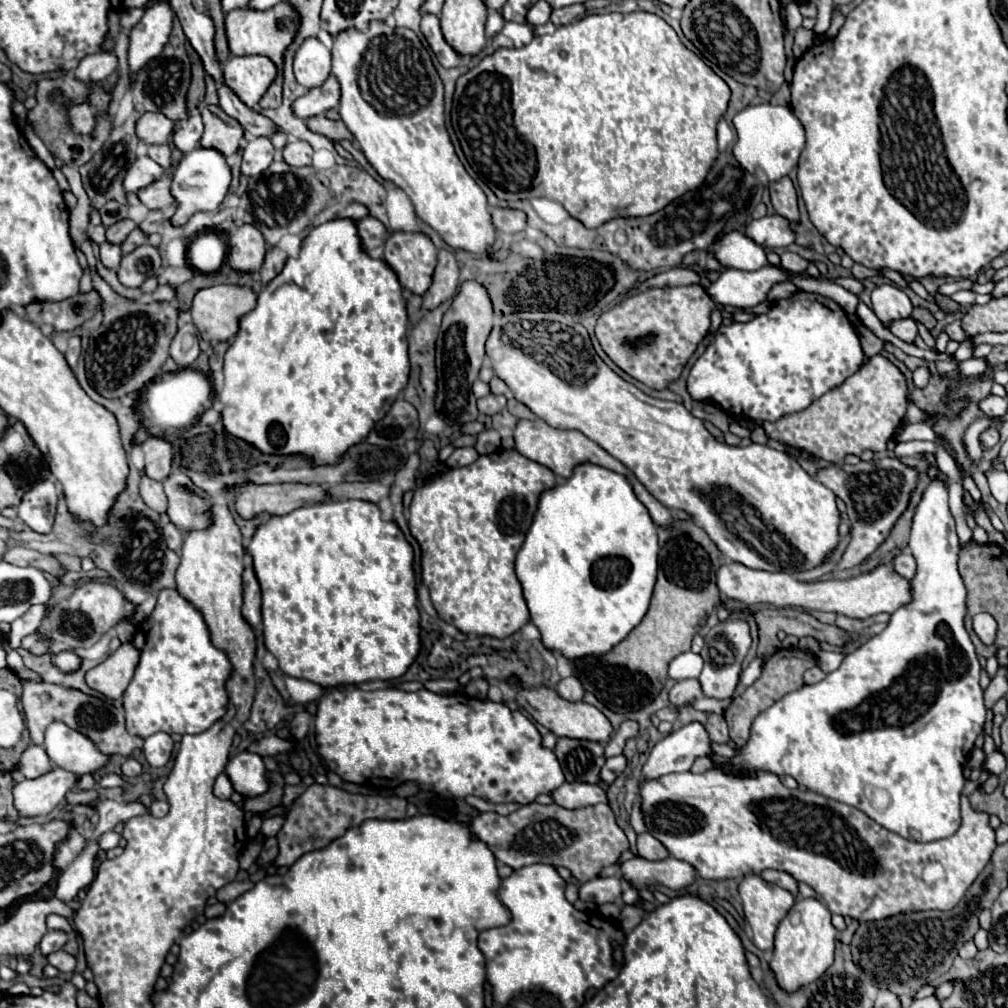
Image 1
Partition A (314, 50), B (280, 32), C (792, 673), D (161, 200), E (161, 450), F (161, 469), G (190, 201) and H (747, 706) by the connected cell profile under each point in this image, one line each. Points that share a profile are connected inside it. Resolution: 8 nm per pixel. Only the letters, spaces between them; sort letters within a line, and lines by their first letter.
A
B
C H
D
E F
G

